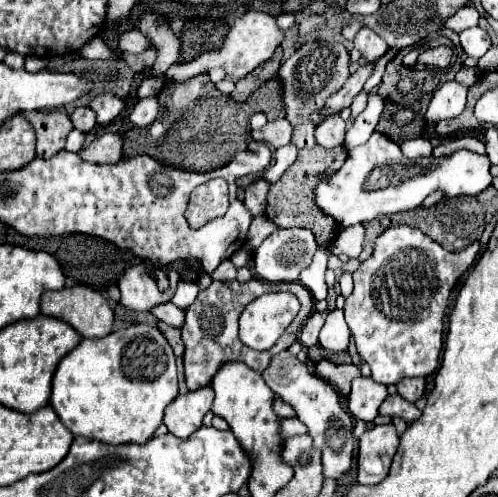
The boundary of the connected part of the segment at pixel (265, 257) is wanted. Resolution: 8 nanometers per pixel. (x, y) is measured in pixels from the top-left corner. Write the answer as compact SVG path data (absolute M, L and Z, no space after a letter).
M278 228L254 252L254 272L258 278L266 282L296 282L300 272L312 264L316 250L318 250L318 244L310 230Z

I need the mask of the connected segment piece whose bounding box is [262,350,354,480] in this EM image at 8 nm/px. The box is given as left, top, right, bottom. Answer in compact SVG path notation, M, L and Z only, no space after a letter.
M288 350L272 356L270 366L262 372L264 382L272 388L276 396L280 396L286 404L296 410L300 422L306 424L308 434L314 440L314 448L322 452L322 476L324 480L338 480L342 478L352 466L352 450L354 450L354 436L352 436L352 418L342 408L336 390L314 376L306 364L302 364L296 356Z

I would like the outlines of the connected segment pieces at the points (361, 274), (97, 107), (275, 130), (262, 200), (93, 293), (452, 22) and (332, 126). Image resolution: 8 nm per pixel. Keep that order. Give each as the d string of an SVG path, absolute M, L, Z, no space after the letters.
M396 226L396 228L386 228L384 234L378 236L376 246L374 246L374 254L362 262L362 266L354 272L354 292L346 298L344 304L344 316L346 322L352 330L352 336L356 340L356 350L360 354L360 358L372 368L372 380L380 382L380 384L398 384L402 378L418 378L418 376L430 376L432 372L436 372L438 364L440 364L440 352L444 348L444 314L448 308L448 298L454 290L454 286L458 284L458 280L470 270L470 266L474 264L476 256L480 252L480 242L472 242L470 246L466 246L460 252L448 252L446 248L442 248L438 242L434 242L432 238L428 238L424 232L420 232L418 228L410 228L410 226Z
M102 94L102 96L96 96L90 102L90 106L98 116L98 124L108 124L120 114L120 110L124 108L124 102L120 98L114 98L112 94Z
M278 118L278 120L268 122L264 128L254 130L252 138L256 142L264 142L264 144L268 144L272 148L282 148L282 146L286 146L290 142L292 132L294 132L292 122L286 120L286 118Z
M258 180L258 182L254 182L246 188L244 206L250 210L252 216L260 216L260 212L266 212L268 192L270 192L270 182L268 180Z
M74 286L74 288L56 290L56 292L44 292L40 300L40 312L44 316L52 316L52 318L68 322L84 338L108 336L114 326L114 312L108 306L106 298L98 290L92 290L88 286Z
M472 4L462 6L456 14L446 20L446 26L456 34L460 34L462 30L474 28L474 26L478 26L478 10Z
M334 114L316 128L316 142L324 148L336 148L344 144L344 134L346 134L346 124L338 114Z

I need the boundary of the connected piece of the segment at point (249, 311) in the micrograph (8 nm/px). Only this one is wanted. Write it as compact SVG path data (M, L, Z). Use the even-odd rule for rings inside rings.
M290 292L266 294L252 300L240 314L240 326L264 326L264 342L276 342L300 312L300 302Z

